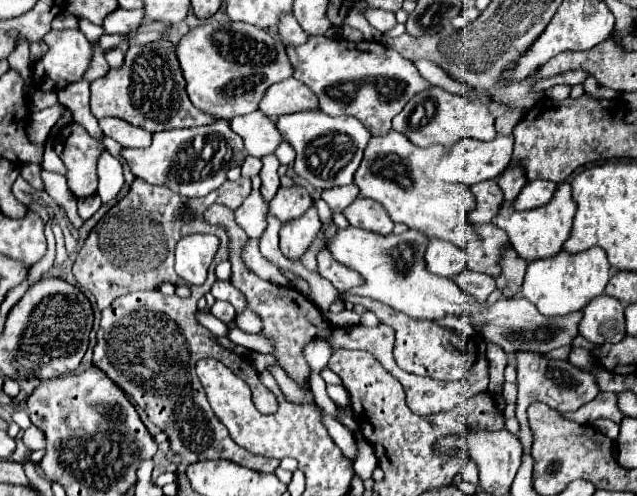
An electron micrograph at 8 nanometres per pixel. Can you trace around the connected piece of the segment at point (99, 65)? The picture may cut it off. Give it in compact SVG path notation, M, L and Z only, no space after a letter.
M92 48L94 52L92 52L92 62L90 62L90 70L86 70L86 74L84 74L84 78L88 80L88 82L92 82L92 80L98 80L98 78L102 78L102 76L106 76L106 72L108 72L108 62L104 60L104 56L102 56L102 52L98 50L98 48Z

